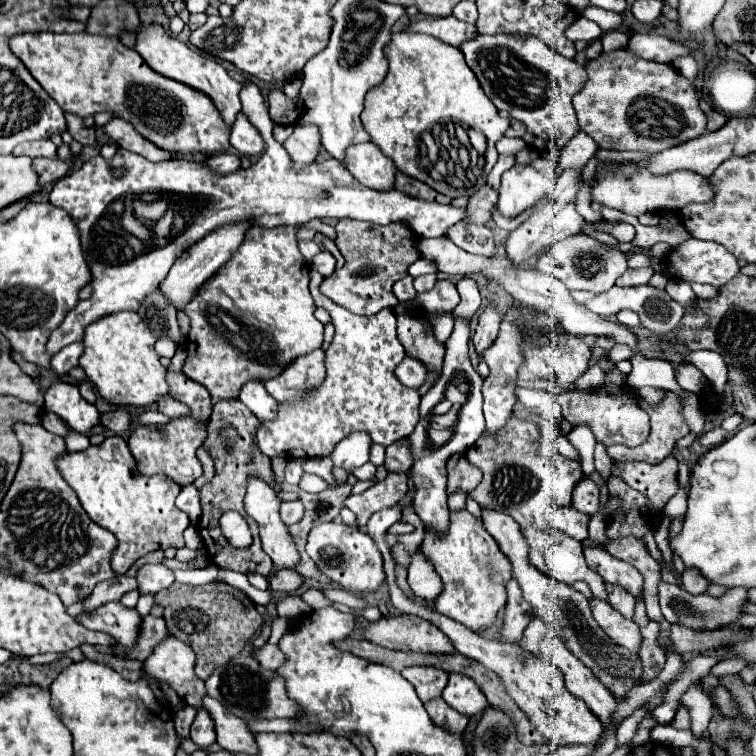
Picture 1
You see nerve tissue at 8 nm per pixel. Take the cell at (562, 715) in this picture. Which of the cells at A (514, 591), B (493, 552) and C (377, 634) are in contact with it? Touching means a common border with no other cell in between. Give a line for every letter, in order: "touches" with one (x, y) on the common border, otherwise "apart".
A: touches (508, 641)
B: touches (455, 620)
C: touches (434, 625)

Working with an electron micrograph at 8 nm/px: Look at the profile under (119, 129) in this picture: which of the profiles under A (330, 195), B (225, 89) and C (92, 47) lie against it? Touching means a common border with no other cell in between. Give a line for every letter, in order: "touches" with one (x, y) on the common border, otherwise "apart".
A: touches (144, 156)
B: apart
C: touches (145, 136)

